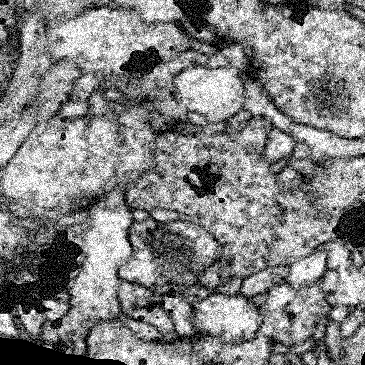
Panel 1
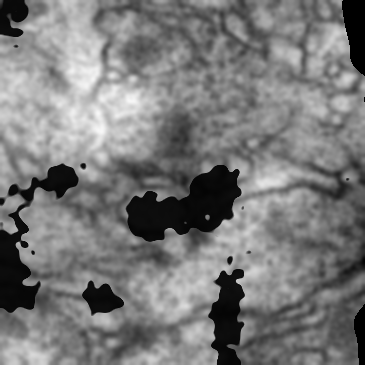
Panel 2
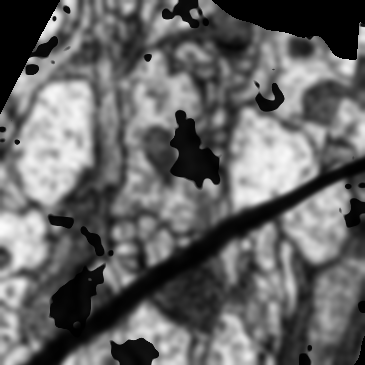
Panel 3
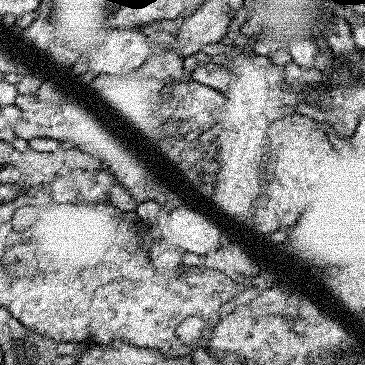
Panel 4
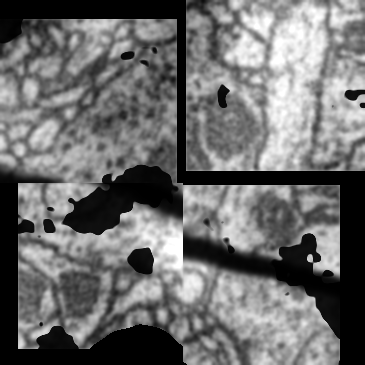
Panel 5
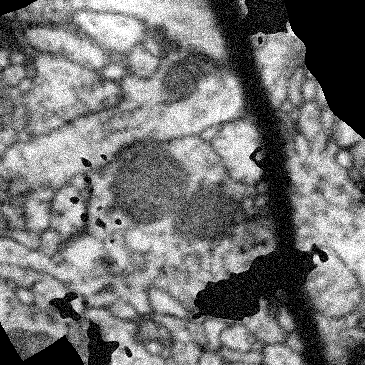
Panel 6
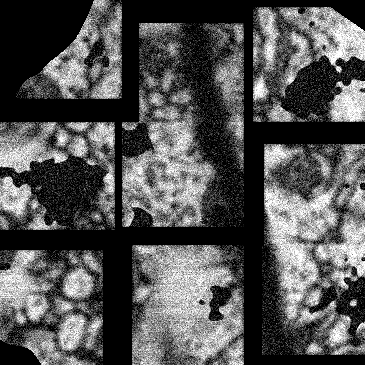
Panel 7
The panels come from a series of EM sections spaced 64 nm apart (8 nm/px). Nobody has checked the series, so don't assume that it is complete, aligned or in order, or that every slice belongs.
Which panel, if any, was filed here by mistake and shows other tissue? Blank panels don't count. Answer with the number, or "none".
3

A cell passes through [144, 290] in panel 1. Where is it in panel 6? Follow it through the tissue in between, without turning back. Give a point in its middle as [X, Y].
[35, 205]

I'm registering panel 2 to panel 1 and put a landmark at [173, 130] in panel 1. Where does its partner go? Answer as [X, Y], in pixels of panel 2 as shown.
[131, 165]

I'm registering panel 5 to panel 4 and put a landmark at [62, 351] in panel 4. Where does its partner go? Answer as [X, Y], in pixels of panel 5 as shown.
[112, 280]

